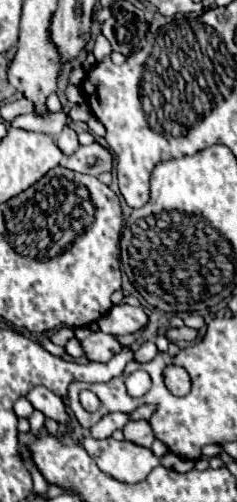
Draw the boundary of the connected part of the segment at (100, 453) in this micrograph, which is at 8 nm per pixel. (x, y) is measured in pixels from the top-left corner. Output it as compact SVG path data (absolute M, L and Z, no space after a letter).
M89 438L89 450L91 458L97 462L97 466L103 470L103 472L111 472L115 478L119 478L121 482L141 482L155 466L165 466L167 470L175 470L175 472L189 472L195 468L195 460L189 460L189 458L183 458L175 452L167 452L165 456L157 456L153 454L153 450L145 448L145 446L139 446L139 444L133 444L133 442L127 442L127 440L115 440L115 438L105 438L105 440L95 440L95 438Z

